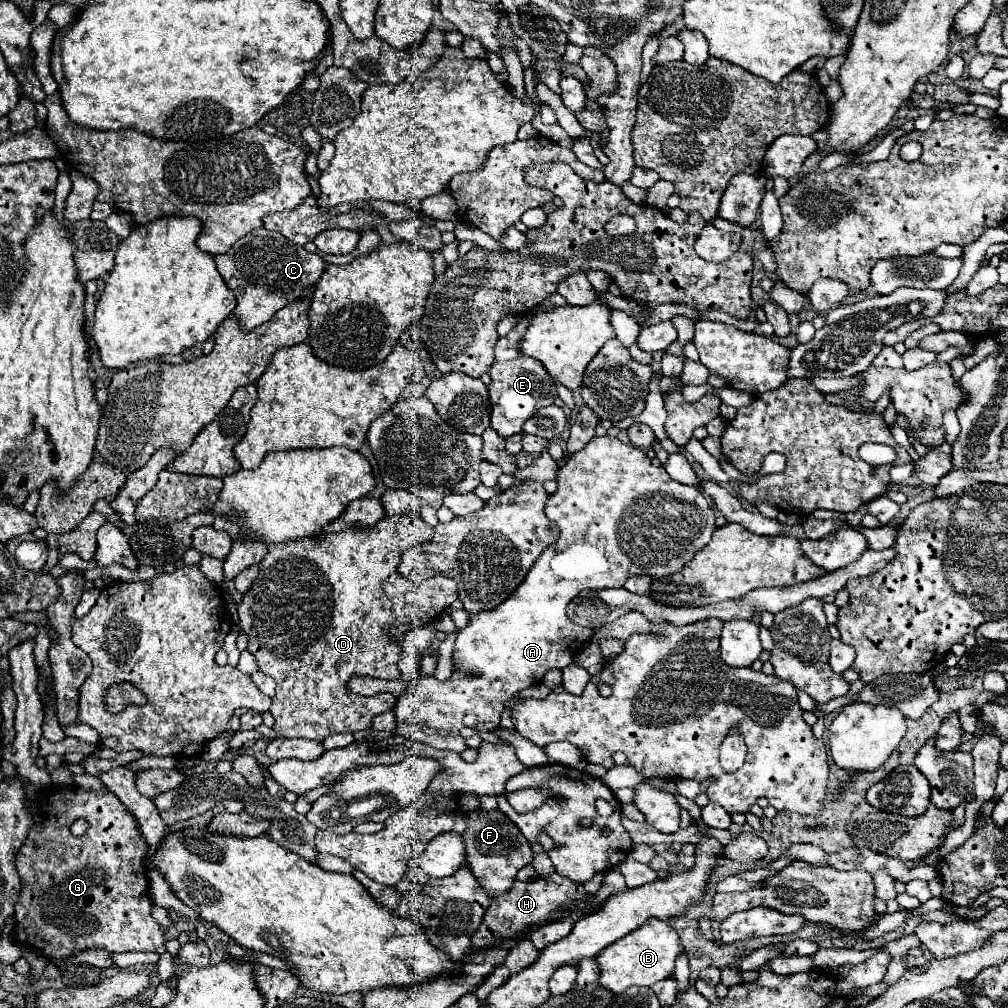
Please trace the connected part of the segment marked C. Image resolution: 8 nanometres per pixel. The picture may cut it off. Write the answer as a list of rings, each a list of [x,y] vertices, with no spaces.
[[[254,229],[242,237],[230,251],[214,257],[218,271],[228,283],[228,289],[234,291],[236,309],[234,317],[238,319],[242,331],[252,331],[262,323],[270,321],[276,311],[282,307],[300,301],[308,295],[308,289],[322,277],[326,265],[316,253],[308,253],[304,247],[298,247],[286,241],[280,233]]]

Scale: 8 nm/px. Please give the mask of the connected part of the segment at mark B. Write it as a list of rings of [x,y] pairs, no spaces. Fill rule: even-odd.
[[[648,919],[640,929],[634,933],[618,939],[610,947],[606,947],[598,955],[598,965],[602,969],[600,973],[600,985],[610,989],[612,993],[622,993],[630,985],[654,985],[656,981],[668,979],[674,975],[674,961],[684,951],[678,933],[660,919]]]

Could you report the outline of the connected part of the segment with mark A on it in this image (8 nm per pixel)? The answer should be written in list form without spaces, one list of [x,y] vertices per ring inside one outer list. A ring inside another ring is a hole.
[[[604,435],[604,437],[594,437],[590,439],[590,443],[582,449],[582,451],[576,451],[560,469],[558,469],[558,475],[556,475],[556,481],[558,481],[558,491],[554,495],[548,497],[546,501],[546,507],[544,507],[544,513],[550,521],[554,521],[558,527],[560,527],[560,537],[556,541],[556,545],[550,545],[542,555],[540,559],[530,567],[526,579],[522,581],[522,585],[514,591],[514,595],[510,595],[510,599],[506,599],[506,603],[502,603],[500,607],[496,607],[494,611],[482,611],[482,613],[476,613],[476,615],[470,615],[470,623],[458,631],[456,635],[456,645],[454,645],[454,667],[456,671],[452,673],[452,677],[448,681],[438,681],[436,677],[422,677],[422,675],[416,675],[416,685],[410,685],[410,689],[404,693],[404,697],[400,697],[396,701],[396,707],[394,707],[394,715],[398,721],[408,721],[412,725],[426,725],[426,727],[432,727],[432,729],[444,729],[444,731],[460,731],[464,727],[472,727],[472,729],[478,729],[478,731],[494,731],[498,725],[500,725],[500,713],[504,711],[506,703],[510,701],[510,697],[518,695],[520,691],[524,691],[526,687],[530,685],[536,685],[542,681],[542,677],[546,675],[546,671],[550,669],[564,669],[568,667],[576,653],[590,641],[590,635],[592,635],[592,629],[586,629],[586,627],[580,627],[580,625],[574,625],[568,615],[566,615],[566,607],[568,603],[584,589],[618,589],[618,587],[624,587],[624,581],[632,575],[650,575],[654,579],[662,579],[662,577],[668,577],[668,575],[674,575],[674,571],[680,571],[690,559],[694,559],[694,555],[698,551],[702,551],[702,547],[706,547],[710,543],[710,537],[712,533],[716,531],[716,513],[712,507],[708,507],[708,501],[704,497],[704,493],[694,487],[694,485],[682,485],[678,481],[674,481],[666,469],[662,467],[656,467],[650,463],[650,457],[640,451],[638,447],[634,445],[628,445],[628,443],[622,443],[620,439],[616,437],[610,437],[610,435]]]

